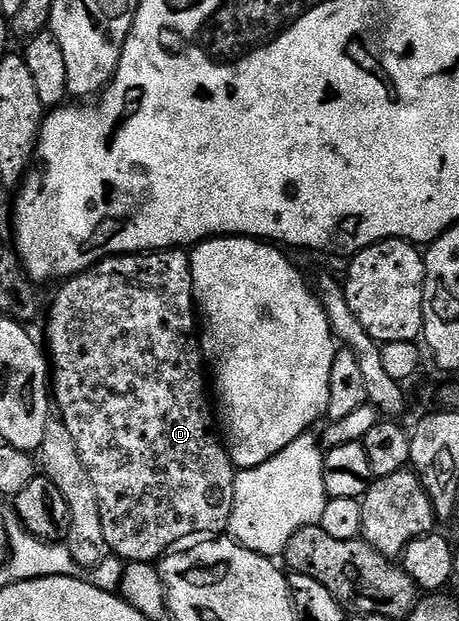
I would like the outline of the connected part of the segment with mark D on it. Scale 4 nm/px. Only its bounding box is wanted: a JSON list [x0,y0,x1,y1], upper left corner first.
[46,248,238,563]

